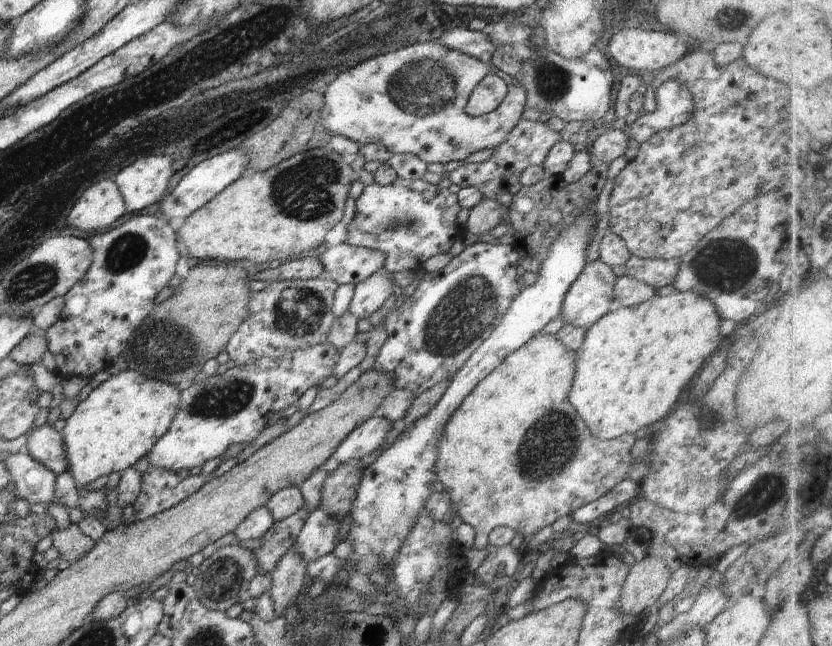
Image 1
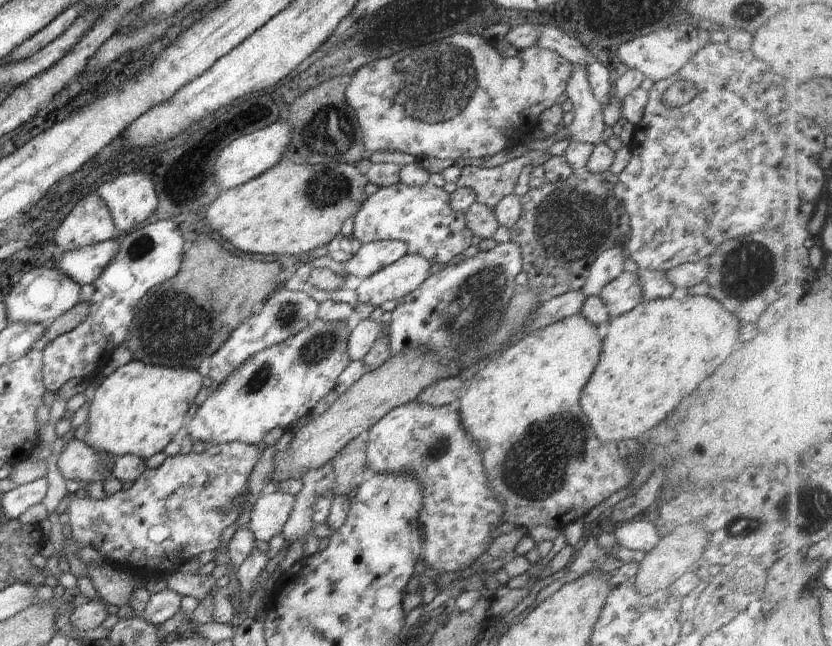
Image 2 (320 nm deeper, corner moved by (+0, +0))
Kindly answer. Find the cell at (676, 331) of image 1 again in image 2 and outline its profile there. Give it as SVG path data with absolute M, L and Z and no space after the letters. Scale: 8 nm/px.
M708 295L644 301L610 321L600 362L580 398L580 406L602 442L642 438L692 394L740 342L740 321Z

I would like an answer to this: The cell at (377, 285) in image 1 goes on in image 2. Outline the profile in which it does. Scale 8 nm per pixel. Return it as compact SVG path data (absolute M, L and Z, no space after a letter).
M406 255L394 264L379 270L376 274L363 279L362 284L355 290L358 294L360 304L372 304L374 307L380 307L388 300L398 300L413 290L416 290L429 276L432 264L420 255Z

